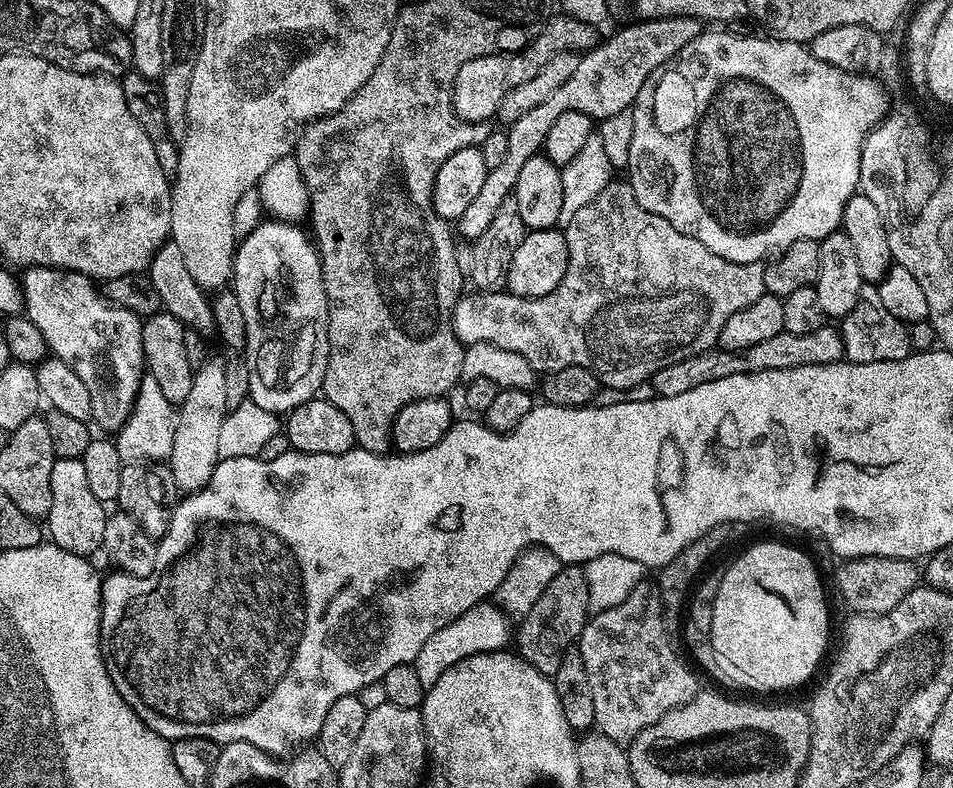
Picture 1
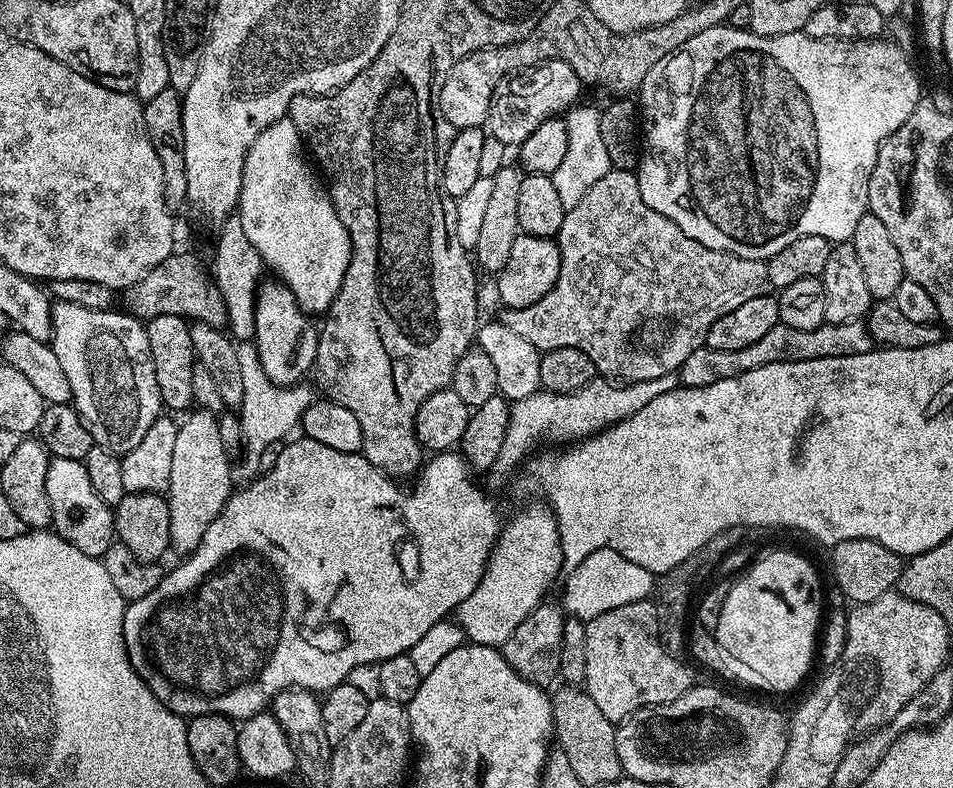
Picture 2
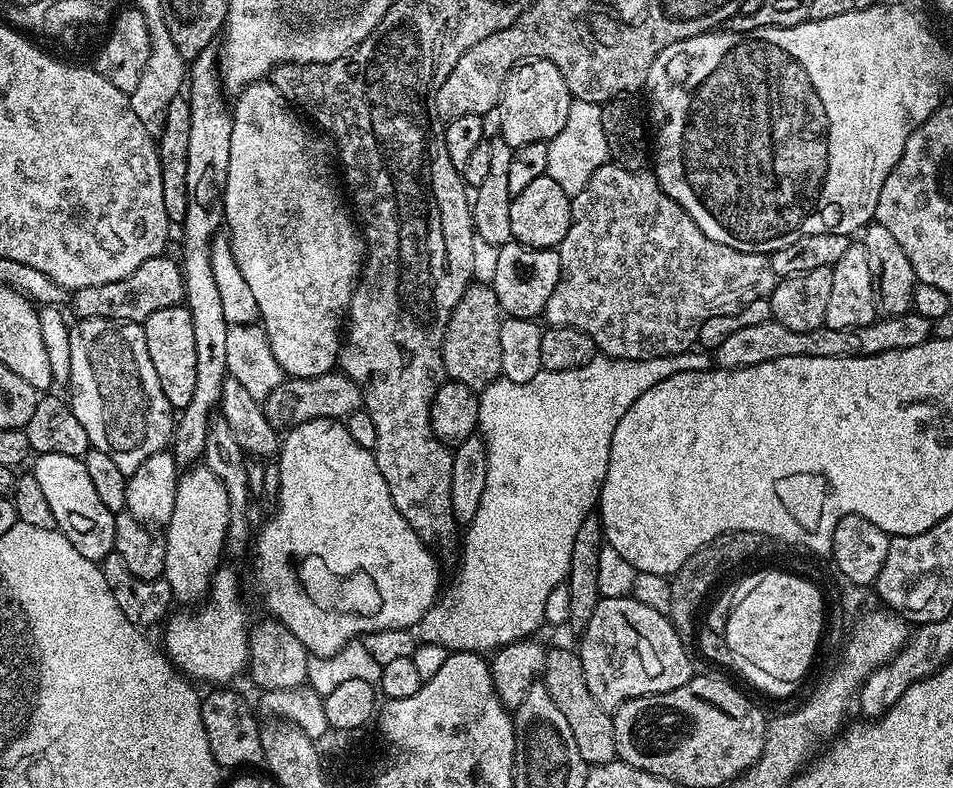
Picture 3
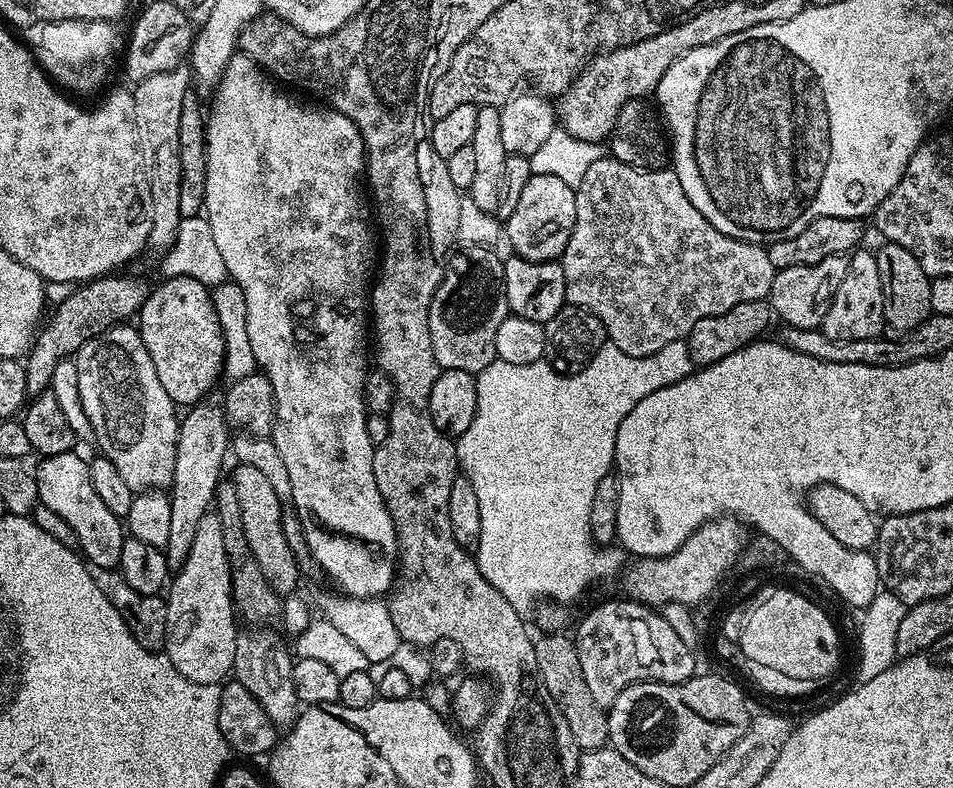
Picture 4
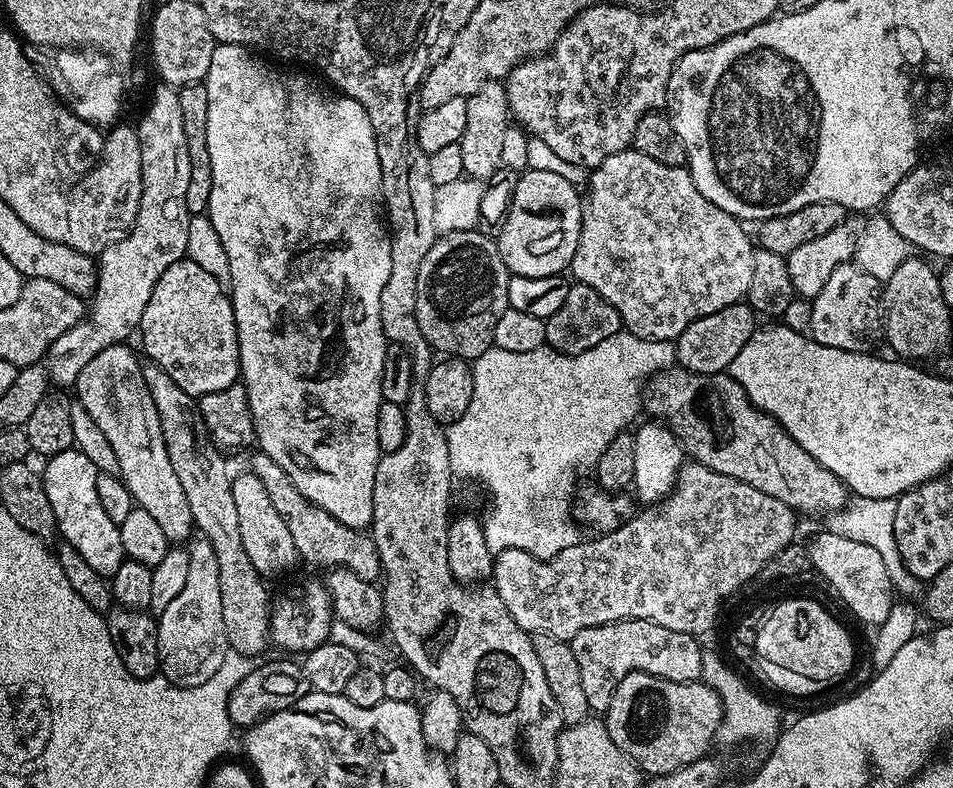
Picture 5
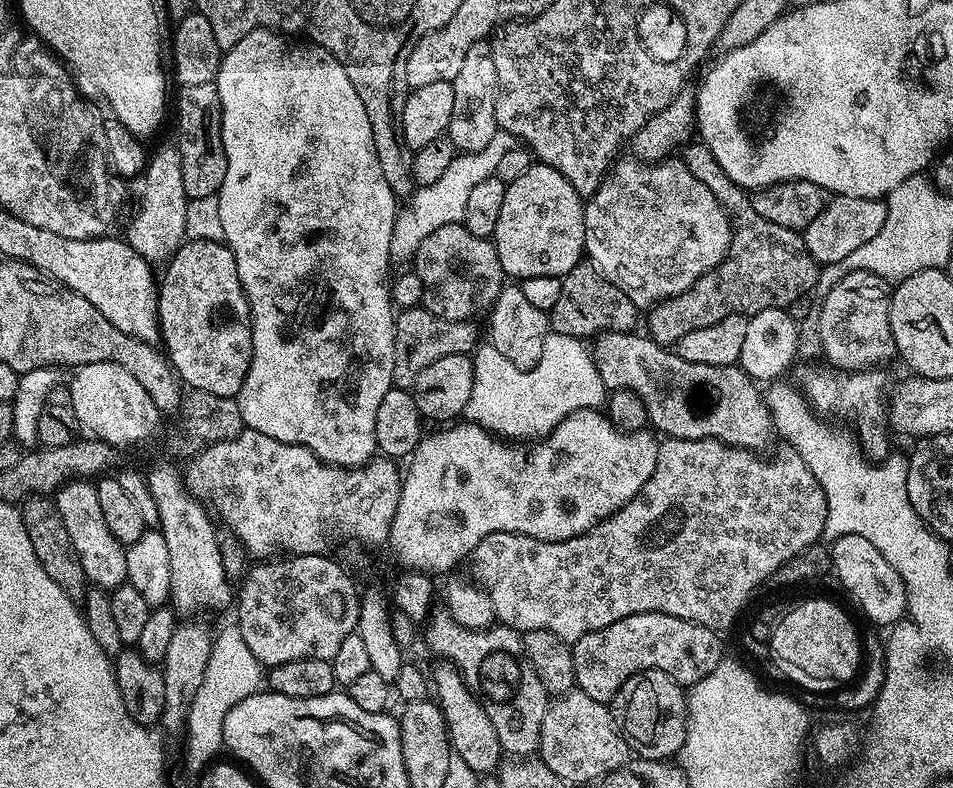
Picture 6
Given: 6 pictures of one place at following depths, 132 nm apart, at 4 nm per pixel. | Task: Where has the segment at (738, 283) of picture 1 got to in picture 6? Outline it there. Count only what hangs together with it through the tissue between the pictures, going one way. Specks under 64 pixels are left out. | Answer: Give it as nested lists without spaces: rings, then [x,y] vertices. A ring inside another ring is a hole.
[[[636,158],[617,159],[600,182],[600,189],[587,197],[584,206],[584,251],[587,259],[638,310],[651,310],[657,304],[673,300],[702,278],[711,268],[718,267],[732,241],[732,225],[724,207],[714,194],[683,162],[649,163],[645,166]]]

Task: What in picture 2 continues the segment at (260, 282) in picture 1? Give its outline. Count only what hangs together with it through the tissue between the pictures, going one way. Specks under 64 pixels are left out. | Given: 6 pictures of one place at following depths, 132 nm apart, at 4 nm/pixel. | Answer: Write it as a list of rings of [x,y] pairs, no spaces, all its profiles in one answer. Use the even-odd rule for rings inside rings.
[[[265,279],[256,294],[256,334],[257,348],[262,368],[276,385],[293,386],[305,379],[307,372],[313,371],[316,363],[317,325],[312,325],[313,317],[303,312],[294,294],[279,279]]]

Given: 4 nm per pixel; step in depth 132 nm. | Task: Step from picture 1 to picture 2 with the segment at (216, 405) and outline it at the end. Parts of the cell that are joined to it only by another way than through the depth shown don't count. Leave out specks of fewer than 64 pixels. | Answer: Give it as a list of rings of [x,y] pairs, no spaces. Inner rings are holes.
[[[192,410],[178,424],[166,499],[170,506],[171,551],[177,552],[180,558],[188,556],[196,549],[198,542],[202,542],[206,526],[218,518],[234,491],[228,452],[224,449],[216,420],[217,417],[209,411]]]

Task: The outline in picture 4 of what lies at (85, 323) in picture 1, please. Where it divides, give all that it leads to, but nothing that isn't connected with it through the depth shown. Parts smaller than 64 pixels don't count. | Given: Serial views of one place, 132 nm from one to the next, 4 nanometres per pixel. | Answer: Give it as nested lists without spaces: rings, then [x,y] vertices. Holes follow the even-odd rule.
[[[117,326],[108,328],[102,334],[98,334],[92,340],[87,340],[81,348],[78,349],[74,357],[78,366],[78,394],[82,398],[82,410],[86,410],[86,418],[90,418],[90,426],[94,437],[94,444],[97,444],[99,451],[106,458],[110,458],[110,462],[114,462],[114,467],[118,469],[118,474],[122,474],[122,479],[126,482],[126,486],[130,486],[133,493],[146,492],[149,490],[164,490],[169,487],[174,478],[174,454],[176,453],[176,439],[178,438],[178,430],[180,422],[178,419],[178,405],[170,398],[170,394],[166,394],[162,382],[158,382],[158,370],[154,370],[154,362],[150,362],[150,350],[146,350],[146,346],[142,342],[139,331],[132,326]]]

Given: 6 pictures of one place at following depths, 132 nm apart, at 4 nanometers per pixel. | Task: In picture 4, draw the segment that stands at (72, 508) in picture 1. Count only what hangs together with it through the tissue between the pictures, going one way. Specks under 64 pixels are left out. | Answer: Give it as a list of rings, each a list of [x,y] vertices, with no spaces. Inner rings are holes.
[[[73,450],[66,454],[46,456],[39,461],[40,465],[37,468],[35,466],[34,475],[40,503],[50,506],[50,510],[54,510],[54,514],[59,514],[66,521],[66,526],[74,530],[76,548],[93,569],[112,570],[119,565],[122,558],[126,528],[121,517],[110,514],[102,498],[98,498],[98,493],[94,491],[94,486],[90,482],[88,460],[80,457],[78,453],[79,451]]]

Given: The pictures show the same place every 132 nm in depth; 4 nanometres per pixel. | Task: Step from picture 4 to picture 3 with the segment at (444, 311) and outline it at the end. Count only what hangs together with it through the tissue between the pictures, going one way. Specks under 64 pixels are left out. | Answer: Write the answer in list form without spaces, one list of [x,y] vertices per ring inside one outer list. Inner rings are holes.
[[[472,282],[462,294],[462,298],[458,298],[458,306],[454,306],[454,310],[450,314],[450,322],[446,326],[440,353],[447,379],[457,380],[462,382],[462,386],[470,386],[477,390],[483,390],[487,384],[501,379],[501,319],[500,303],[491,283]]]

